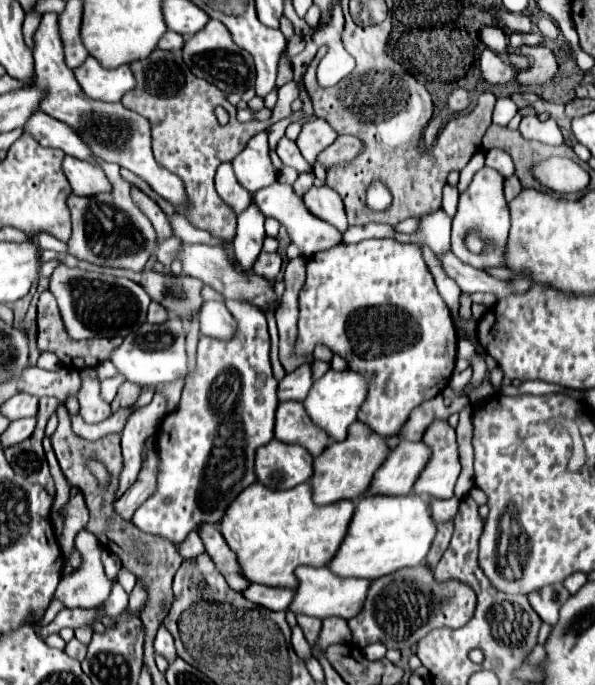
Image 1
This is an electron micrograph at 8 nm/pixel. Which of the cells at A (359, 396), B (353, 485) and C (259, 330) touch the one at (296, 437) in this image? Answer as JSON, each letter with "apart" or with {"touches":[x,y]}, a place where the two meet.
{"A":{"touches":[314,423]},"B":{"touches":[323,450]},"C":{"touches":[274,419]}}

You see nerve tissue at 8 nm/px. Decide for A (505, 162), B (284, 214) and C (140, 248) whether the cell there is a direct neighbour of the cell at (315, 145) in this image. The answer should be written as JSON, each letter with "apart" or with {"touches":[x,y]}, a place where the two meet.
{"A":"apart","B":"apart","C":"apart"}

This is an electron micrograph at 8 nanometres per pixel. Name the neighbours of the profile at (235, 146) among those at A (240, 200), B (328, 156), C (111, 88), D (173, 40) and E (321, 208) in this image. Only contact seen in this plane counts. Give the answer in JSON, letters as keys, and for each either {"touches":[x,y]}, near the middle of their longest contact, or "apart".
{"A":{"touches":[217,190]},"B":"apart","C":{"touches":[133,86]},"D":{"touches":[167,50]},"E":"apart"}

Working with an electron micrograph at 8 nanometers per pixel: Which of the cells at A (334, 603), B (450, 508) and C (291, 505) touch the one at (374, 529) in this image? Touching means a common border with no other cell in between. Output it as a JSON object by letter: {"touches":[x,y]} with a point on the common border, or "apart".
{"A":{"touches":[346,577]},"B":{"touches":[430,511]},"C":{"touches":[344,535]}}

